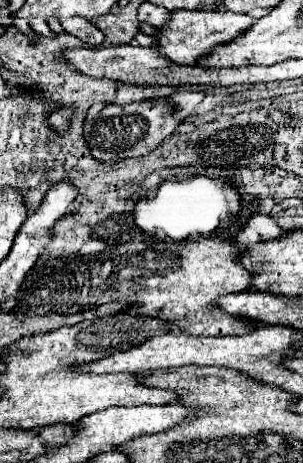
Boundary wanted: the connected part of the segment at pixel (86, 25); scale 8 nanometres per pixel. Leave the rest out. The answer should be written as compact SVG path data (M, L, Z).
M62 17L62 19L60 19L60 23L62 23L62 27L64 27L64 31L66 31L66 33L70 33L70 35L74 35L74 37L82 39L84 43L98 45L98 43L102 43L102 41L104 41L102 31L100 31L92 21L84 19L84 17L68 17L68 19L66 19L66 17Z

